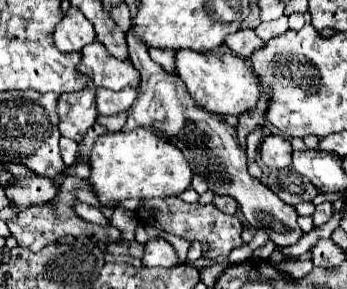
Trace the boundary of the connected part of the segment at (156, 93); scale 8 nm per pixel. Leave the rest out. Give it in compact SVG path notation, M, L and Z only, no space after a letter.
M137 27L129 29L127 45L129 45L131 63L141 73L141 83L139 83L139 97L129 109L123 131L133 131L137 127L151 127L155 131L163 131L167 139L175 143L189 161L193 169L191 187L199 195L203 195L205 191L213 191L215 195L235 197L249 225L267 231L277 247L295 245L303 237L303 231L297 223L299 215L295 207L283 203L259 179L253 179L247 173L247 155L239 147L235 127L227 125L221 119L221 115L197 107L191 95L185 91L185 83L181 83L179 75L165 71L159 63L153 63L153 59L149 59L149 47L145 47L141 39L137 39Z

